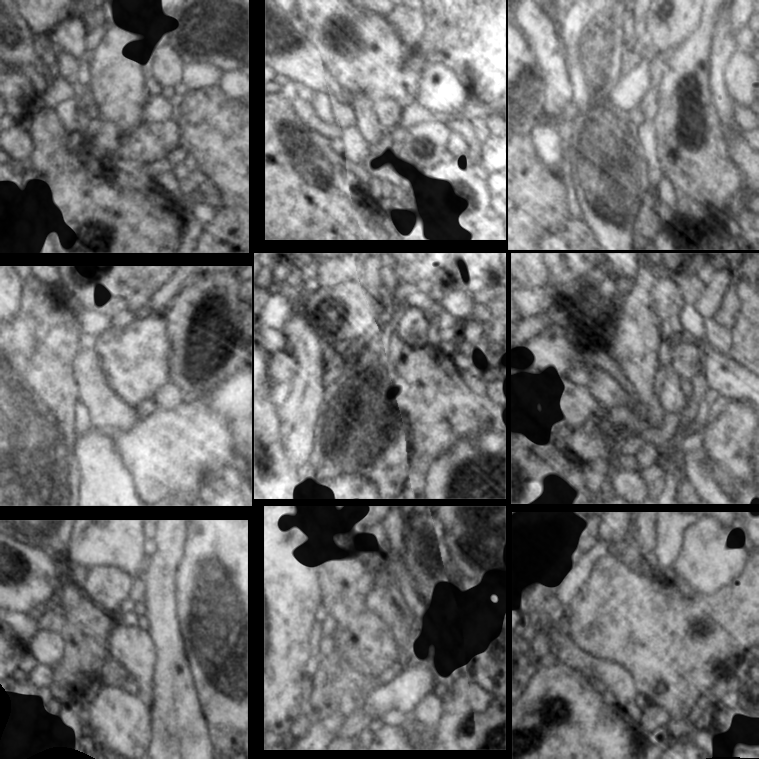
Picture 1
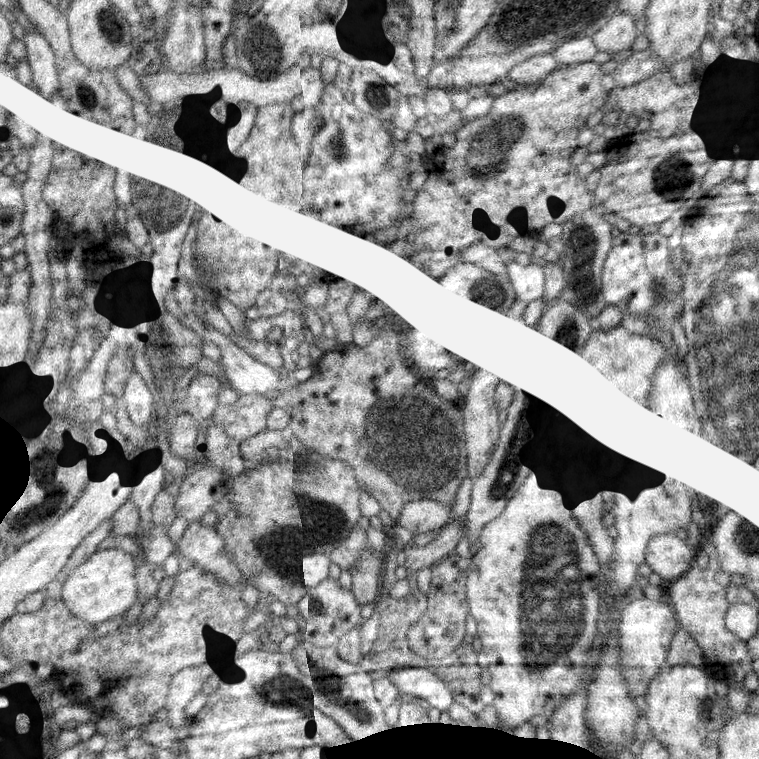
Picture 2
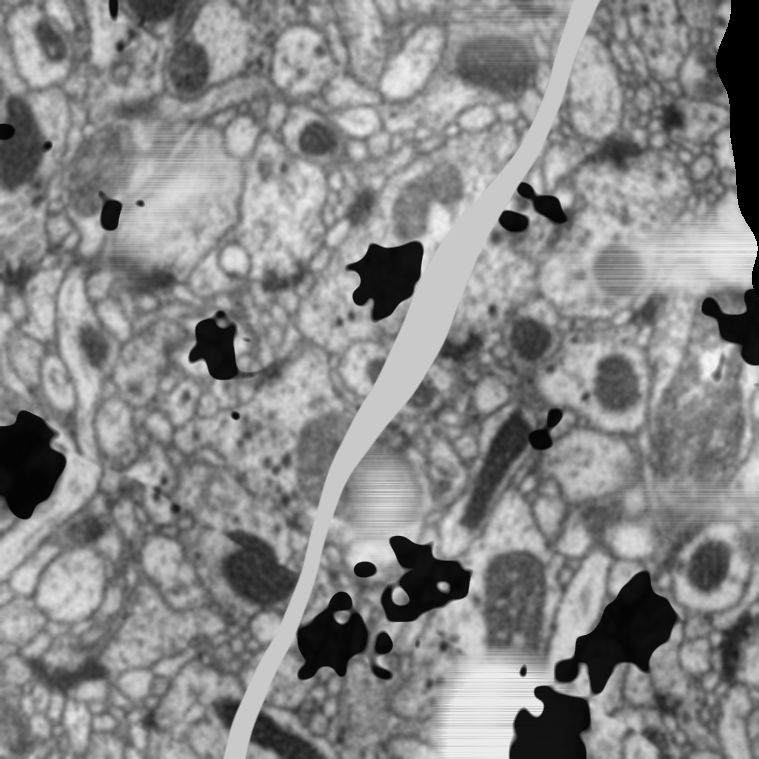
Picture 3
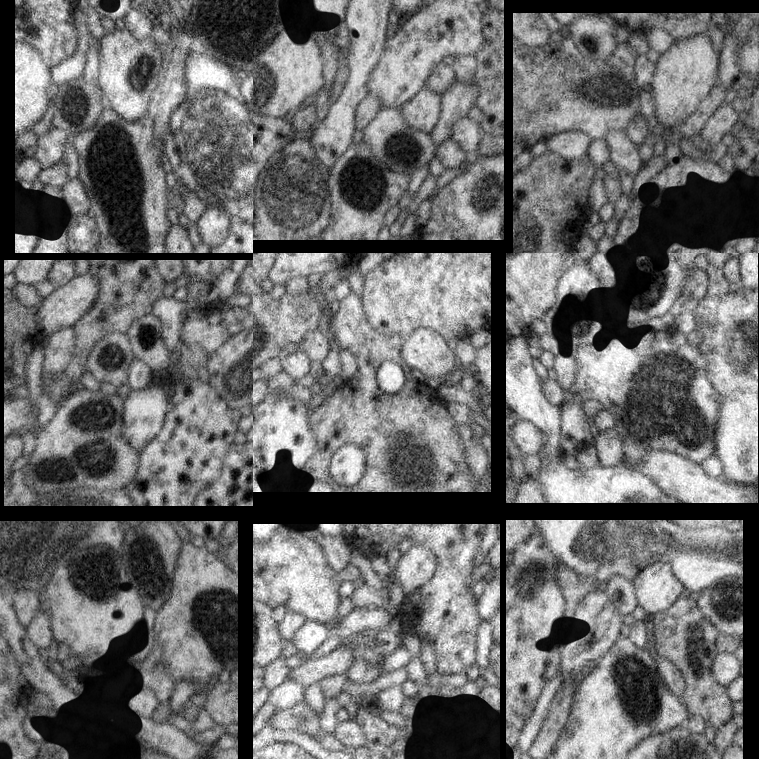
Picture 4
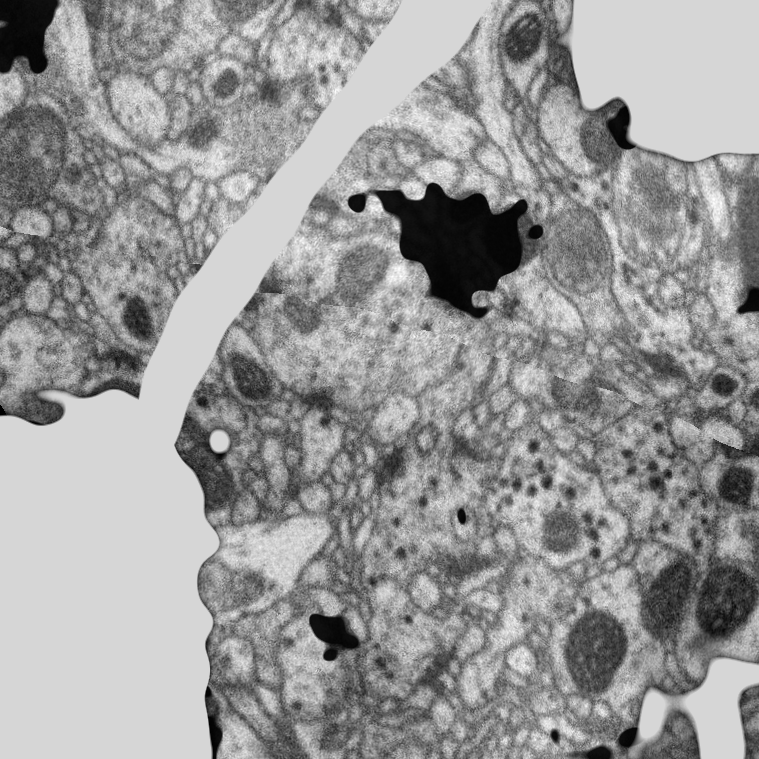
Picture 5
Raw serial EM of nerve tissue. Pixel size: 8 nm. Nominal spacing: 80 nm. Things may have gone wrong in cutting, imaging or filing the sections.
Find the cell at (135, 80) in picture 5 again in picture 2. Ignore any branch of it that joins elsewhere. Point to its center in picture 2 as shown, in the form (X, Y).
(680, 9)

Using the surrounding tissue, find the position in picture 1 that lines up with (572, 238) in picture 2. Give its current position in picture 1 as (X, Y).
(223, 294)

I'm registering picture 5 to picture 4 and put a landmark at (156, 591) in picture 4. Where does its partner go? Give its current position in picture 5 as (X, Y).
(662, 614)

